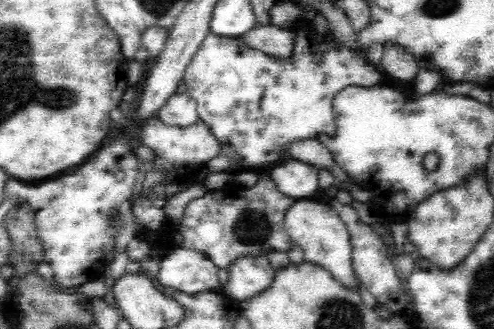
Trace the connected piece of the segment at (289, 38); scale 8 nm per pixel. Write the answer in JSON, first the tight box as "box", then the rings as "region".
{"box":[231,24,296,59],"region":[[[269,24],[253,28],[249,33],[231,38],[237,46],[243,44],[253,51],[262,51],[265,55],[287,59],[293,55],[296,32],[288,32],[281,27]]]}

